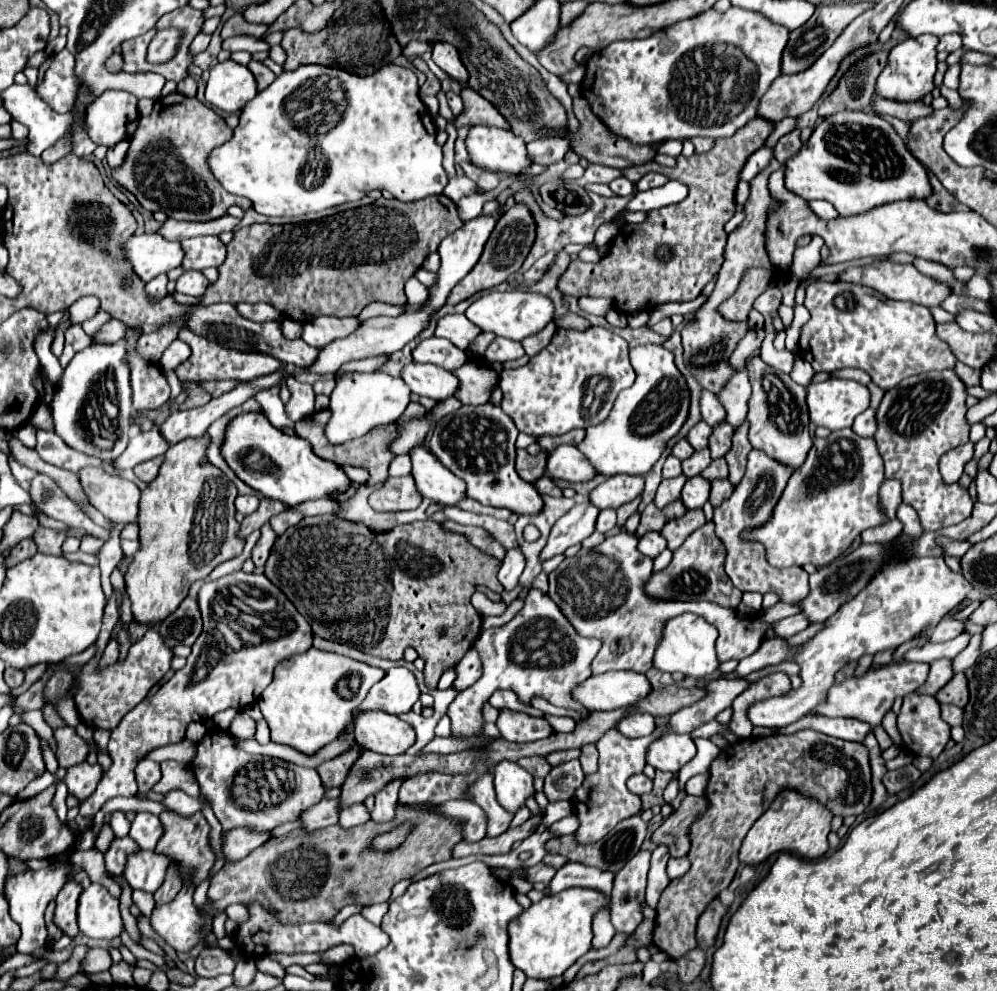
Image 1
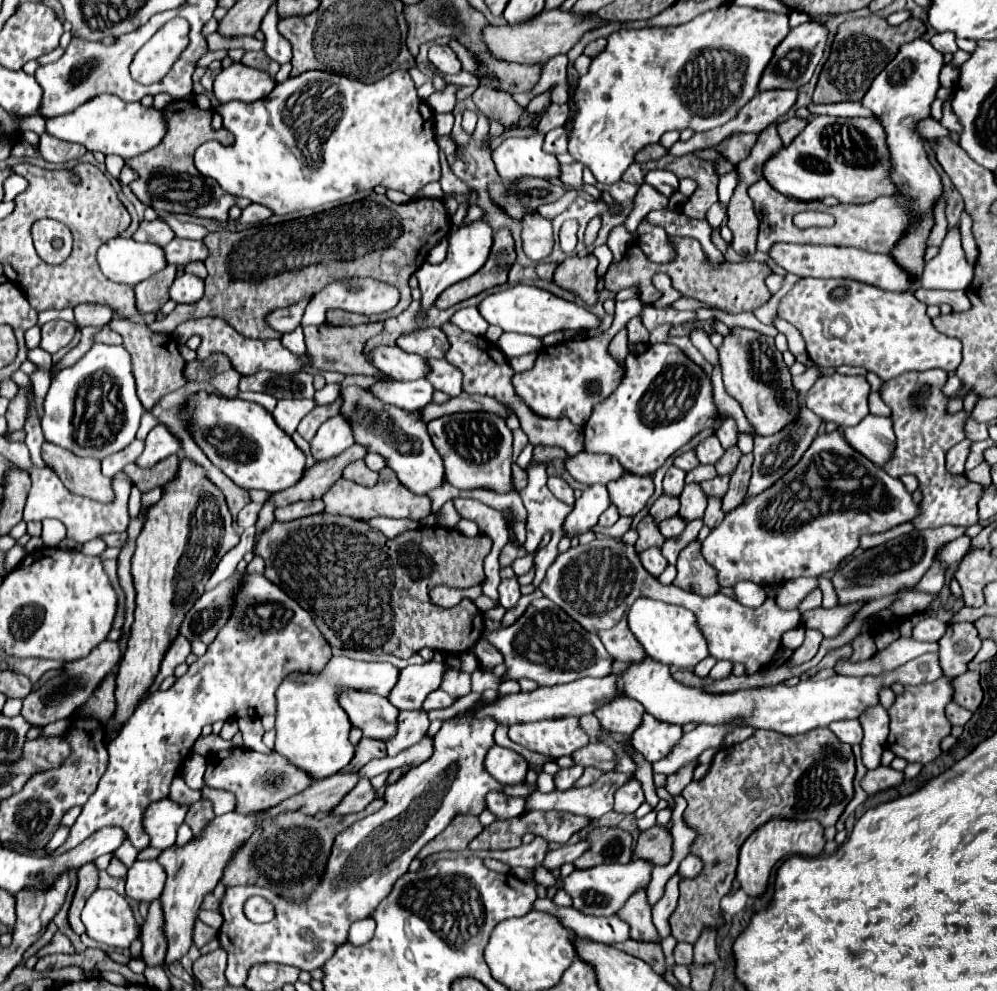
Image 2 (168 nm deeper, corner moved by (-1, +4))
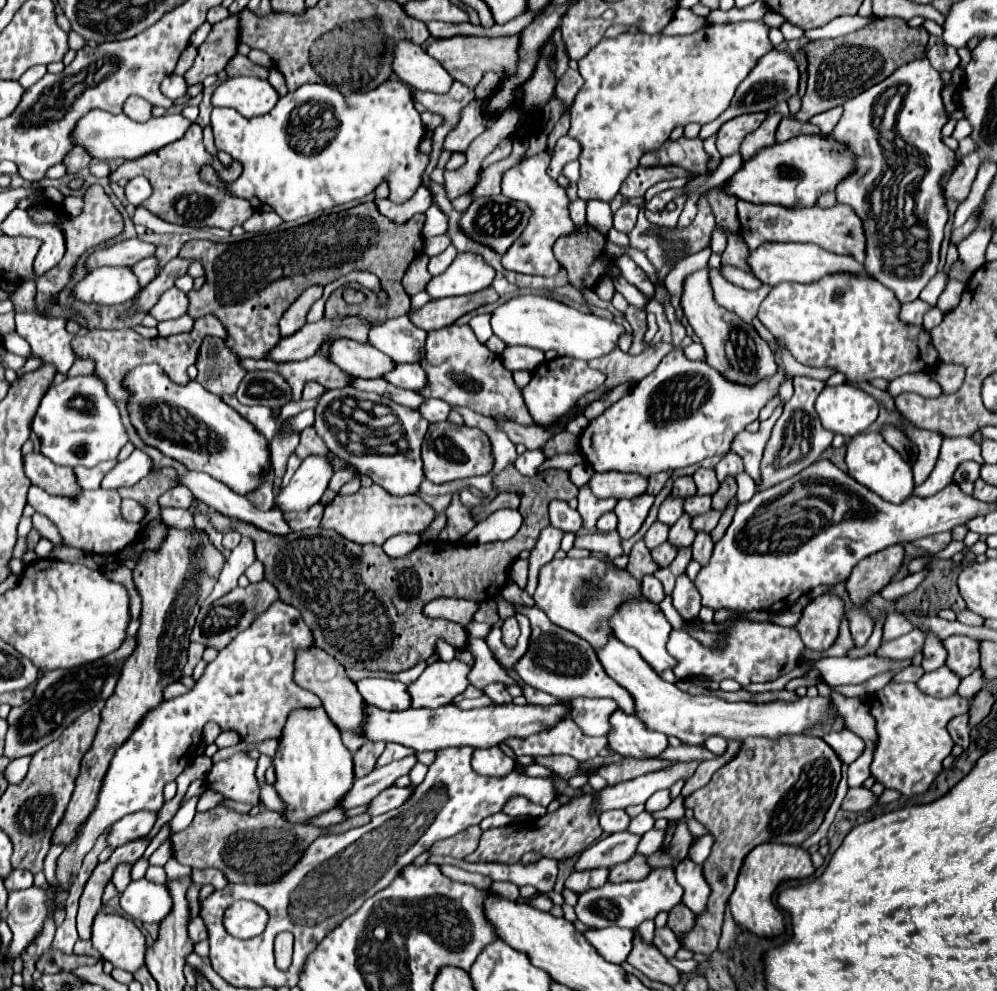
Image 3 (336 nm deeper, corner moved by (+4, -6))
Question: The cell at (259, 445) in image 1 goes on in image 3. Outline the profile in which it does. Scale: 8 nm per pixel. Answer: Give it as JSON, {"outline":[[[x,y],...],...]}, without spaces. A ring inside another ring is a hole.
{"outline":[[[140,365],[124,377],[124,389],[132,393],[128,401],[130,423],[146,445],[156,447],[166,457],[180,461],[190,471],[202,471],[212,475],[240,495],[256,489],[264,481],[264,467],[270,465],[268,445],[264,443],[264,439],[260,439],[260,435],[256,435],[256,431],[252,431],[252,425],[246,419],[240,419],[240,415],[232,411],[232,407],[228,407],[218,395],[206,391],[198,381],[190,381],[188,385],[176,385],[160,367]]]}

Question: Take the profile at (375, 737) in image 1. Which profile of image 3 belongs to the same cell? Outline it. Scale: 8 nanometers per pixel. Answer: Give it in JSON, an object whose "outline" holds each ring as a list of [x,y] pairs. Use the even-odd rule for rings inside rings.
{"outline":[[[310,645],[306,649],[296,651],[296,663],[294,663],[294,681],[298,687],[312,691],[314,695],[320,697],[330,721],[340,729],[340,731],[356,731],[360,733],[360,719],[364,719],[364,699],[358,693],[356,683],[352,683],[346,675],[346,669],[332,659],[326,651],[320,651],[316,645]]]}

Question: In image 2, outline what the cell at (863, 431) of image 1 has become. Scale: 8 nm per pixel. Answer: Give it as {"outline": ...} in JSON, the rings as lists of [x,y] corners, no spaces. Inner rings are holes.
{"outline":[[[869,413],[859,425],[845,427],[843,433],[853,449],[869,457],[875,465],[883,467],[883,463],[891,457],[895,441],[891,425],[893,423],[889,417],[877,417]]]}

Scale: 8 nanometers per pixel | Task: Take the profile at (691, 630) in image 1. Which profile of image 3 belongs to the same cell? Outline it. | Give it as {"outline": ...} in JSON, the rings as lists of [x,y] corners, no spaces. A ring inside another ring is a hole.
{"outline":[[[628,599],[624,601],[610,617],[608,617],[608,625],[612,627],[614,635],[628,647],[636,649],[644,661],[656,671],[664,671],[676,665],[676,659],[672,659],[666,651],[666,643],[668,643],[668,635],[672,631],[670,623],[666,621],[664,613],[658,607],[652,607],[652,603],[648,601],[638,601],[638,599]]]}

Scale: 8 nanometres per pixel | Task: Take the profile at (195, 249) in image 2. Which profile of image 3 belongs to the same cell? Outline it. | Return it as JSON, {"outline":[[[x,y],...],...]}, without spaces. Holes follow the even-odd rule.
{"outline":[[[146,257],[140,263],[132,265],[132,273],[136,275],[140,287],[146,287],[156,277],[156,269],[158,269],[158,261],[154,257]]]}

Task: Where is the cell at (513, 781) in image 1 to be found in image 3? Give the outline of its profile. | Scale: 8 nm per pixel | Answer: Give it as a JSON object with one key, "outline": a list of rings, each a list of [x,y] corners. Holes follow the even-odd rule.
{"outline":[[[488,747],[488,749],[474,749],[472,755],[472,769],[480,775],[508,775],[514,767],[514,761],[502,753],[500,747]]]}

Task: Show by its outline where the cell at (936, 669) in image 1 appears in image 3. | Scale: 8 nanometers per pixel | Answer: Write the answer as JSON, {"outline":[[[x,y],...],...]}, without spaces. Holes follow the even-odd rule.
{"outline":[[[952,635],[944,639],[944,645],[948,647],[948,667],[960,675],[968,677],[972,671],[978,669],[980,663],[980,641],[966,637],[966,635]]]}

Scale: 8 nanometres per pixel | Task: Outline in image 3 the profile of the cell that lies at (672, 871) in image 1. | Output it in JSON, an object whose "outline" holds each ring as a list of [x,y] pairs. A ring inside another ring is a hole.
{"outline":[[[690,859],[680,861],[680,865],[676,867],[676,879],[684,889],[684,905],[696,915],[704,913],[708,907],[710,887],[704,879],[702,865],[696,865]]]}

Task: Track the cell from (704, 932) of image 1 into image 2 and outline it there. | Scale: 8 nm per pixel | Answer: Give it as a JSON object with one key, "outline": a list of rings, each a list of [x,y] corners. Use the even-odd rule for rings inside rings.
{"outline":[[[707,927],[701,931],[697,943],[693,945],[695,951],[695,965],[705,965],[705,963],[715,963],[717,961],[717,947],[715,947],[715,929]]]}

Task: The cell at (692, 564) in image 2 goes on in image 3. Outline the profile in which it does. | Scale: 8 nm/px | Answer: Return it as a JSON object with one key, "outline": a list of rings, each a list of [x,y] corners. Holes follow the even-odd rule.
{"outline":[[[680,575],[680,579],[676,579],[676,587],[672,591],[672,605],[686,621],[696,619],[696,615],[702,609],[700,595],[698,595],[694,583],[686,575]]]}

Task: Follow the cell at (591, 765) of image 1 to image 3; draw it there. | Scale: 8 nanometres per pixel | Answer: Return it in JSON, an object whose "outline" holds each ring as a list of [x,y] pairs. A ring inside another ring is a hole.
{"outline":[[[586,793],[584,797],[572,799],[568,805],[562,805],[554,813],[546,813],[540,819],[522,819],[514,821],[506,827],[488,829],[480,837],[478,849],[466,857],[470,863],[518,863],[520,857],[528,851],[538,851],[544,857],[564,861],[570,859],[584,849],[588,849],[598,837],[602,835],[598,825],[598,815],[592,811],[592,795]]]}

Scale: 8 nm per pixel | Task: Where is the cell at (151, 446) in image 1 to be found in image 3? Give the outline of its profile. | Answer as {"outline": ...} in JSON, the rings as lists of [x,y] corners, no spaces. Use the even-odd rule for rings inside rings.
{"outline":[[[104,461],[92,469],[88,467],[76,467],[74,473],[76,473],[76,479],[78,479],[78,485],[82,489],[98,489],[100,485],[100,479],[104,473],[108,473],[112,467],[116,465],[116,461]]]}

